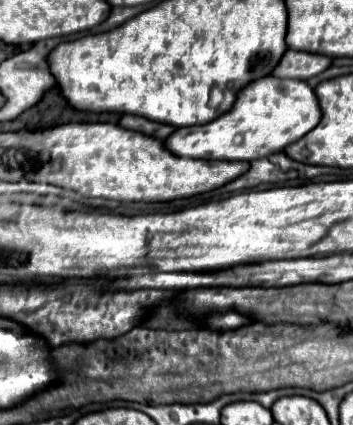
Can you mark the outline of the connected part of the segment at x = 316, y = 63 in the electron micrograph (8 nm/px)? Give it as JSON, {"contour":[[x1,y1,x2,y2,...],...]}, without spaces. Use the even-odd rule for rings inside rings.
{"contour":[[288,50,272,74,278,78,308,80,308,78,324,72,330,66,330,62,332,62,332,58,326,58,324,54]]}

